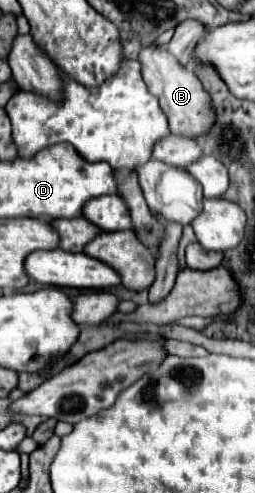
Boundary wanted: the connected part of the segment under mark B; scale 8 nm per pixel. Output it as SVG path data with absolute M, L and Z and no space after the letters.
M153 44L139 52L139 64L147 88L157 96L163 112L167 114L171 134L183 134L185 138L197 140L207 134L207 128L211 130L211 126L215 124L215 110L211 110L211 98L207 98L207 90L203 90L203 84L193 74L193 70L179 66L179 62L175 62L175 58L167 54L165 46L159 48Z

